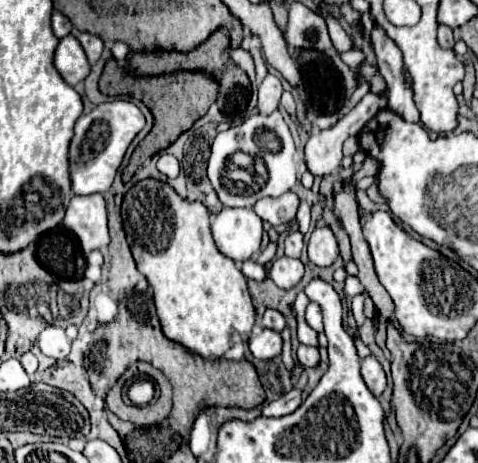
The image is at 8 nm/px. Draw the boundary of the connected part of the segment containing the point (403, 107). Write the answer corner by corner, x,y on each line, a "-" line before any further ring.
373,26
371,42
377,54
377,70
389,88
389,108
407,122
419,122
419,110
413,100
411,76
405,70
399,46
387,36
381,26

